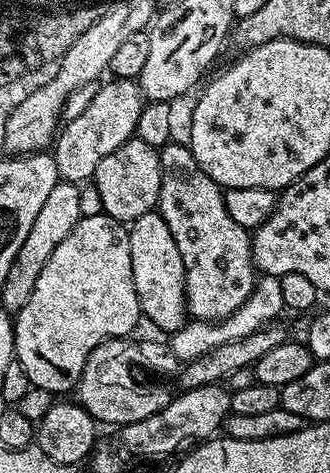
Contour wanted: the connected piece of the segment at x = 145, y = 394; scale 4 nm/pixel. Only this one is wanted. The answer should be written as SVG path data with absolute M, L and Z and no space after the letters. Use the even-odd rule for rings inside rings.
M125 338L106 340L95 347L86 360L85 370L77 385L77 393L79 392L77 398L82 408L98 423L122 426L148 419L149 416L164 409L173 399L172 392L169 392L169 378L165 374L174 375L180 369L179 357L164 341L163 343L155 340L133 341ZM136 366L161 372L163 375L158 380L139 382L133 370Z

